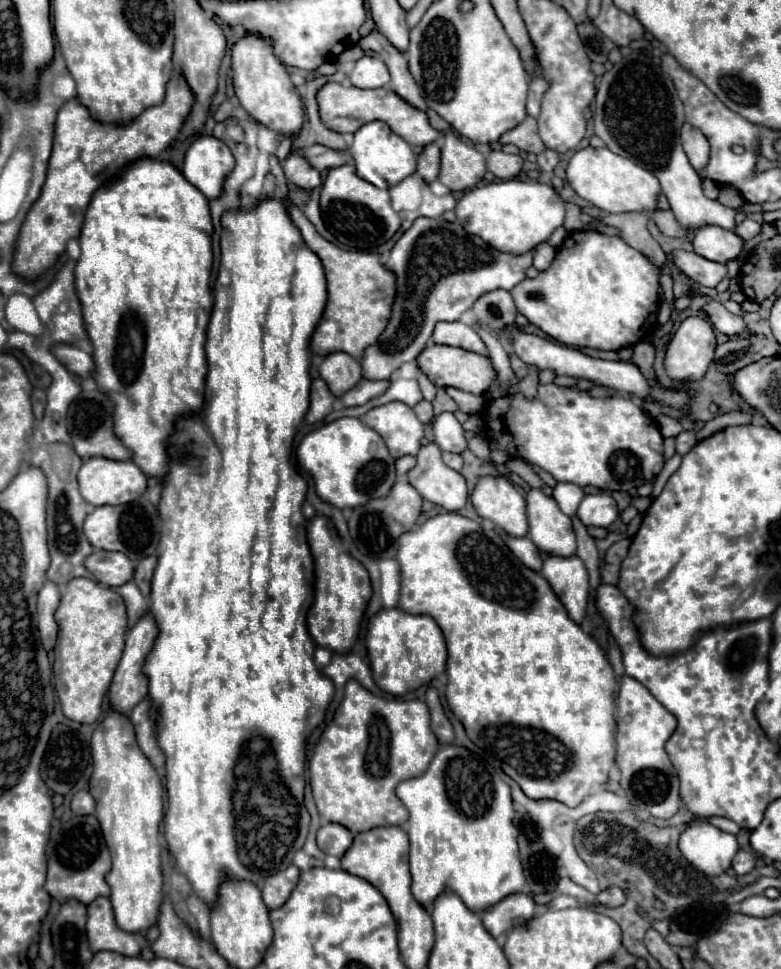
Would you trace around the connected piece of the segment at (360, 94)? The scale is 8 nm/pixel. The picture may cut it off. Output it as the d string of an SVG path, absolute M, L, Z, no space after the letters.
M326 82L316 94L316 102L318 102L322 124L340 134L346 134L346 132L354 134L362 124L372 120L382 120L390 126L394 134L398 134L412 146L426 146L440 136L440 132L430 126L426 112L418 112L416 108L412 108L406 100L402 100L398 94L394 94L388 88L362 90L356 86L342 86L338 82Z

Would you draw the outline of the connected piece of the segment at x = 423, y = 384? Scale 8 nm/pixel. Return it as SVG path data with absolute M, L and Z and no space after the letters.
M416 368L416 380L418 380L418 384L420 384L420 390L422 390L422 394L424 394L424 398L426 400L434 400L434 396L436 396L436 386L422 374L422 370L420 368Z

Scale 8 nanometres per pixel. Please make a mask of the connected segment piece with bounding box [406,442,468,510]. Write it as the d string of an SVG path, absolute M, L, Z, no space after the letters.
M434 442L420 448L416 466L408 470L406 478L424 500L446 510L460 510L468 500L466 480L460 472L442 464L442 452Z

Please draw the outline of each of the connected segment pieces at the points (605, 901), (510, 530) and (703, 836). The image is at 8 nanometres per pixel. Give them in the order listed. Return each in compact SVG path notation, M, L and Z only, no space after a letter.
M608 888L608 890L600 892L600 894L596 896L596 900L598 900L602 906L618 908L618 906L622 906L622 904L626 902L626 896L624 896L624 892L622 892L620 888Z
M504 476L480 478L472 492L472 504L482 518L492 520L508 536L520 538L528 534L526 500Z
M690 824L680 836L684 858L706 876L724 874L738 852L736 836L726 834L710 824Z

